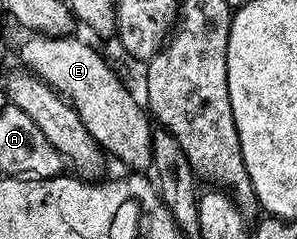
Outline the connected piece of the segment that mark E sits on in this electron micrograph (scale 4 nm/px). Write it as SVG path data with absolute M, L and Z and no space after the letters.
M27 35L18 48L18 56L25 67L53 88L63 100L76 110L80 122L92 134L103 153L115 156L130 170L146 170L151 167L152 138L154 132L147 109L126 89L126 84L110 69L110 64L90 44L77 40L77 35L40 36Z

